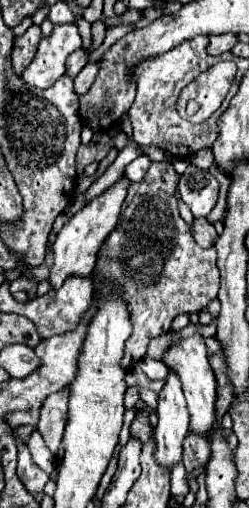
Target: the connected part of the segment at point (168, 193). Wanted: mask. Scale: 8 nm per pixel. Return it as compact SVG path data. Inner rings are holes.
M169 160L153 162L151 168L147 170L145 178L141 182L129 186L127 198L121 208L119 224L109 234L109 238L105 240L105 244L99 250L99 258L97 258L97 266L95 266L93 274L101 282L113 280L113 284L117 284L119 296L127 302L129 314L131 314L133 332L125 342L125 354L121 360L123 368L135 366L147 354L149 340L157 338L161 334L167 334L175 316L185 314L185 312L199 312L213 298L217 298L217 292L219 292L217 252L215 252L215 248L209 248L209 250L199 248L199 244L195 244L195 240L193 240L189 226L181 218L179 196L177 196L179 180L181 180L181 176L175 172L175 168Z

